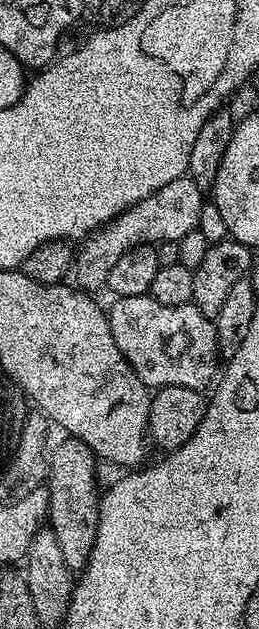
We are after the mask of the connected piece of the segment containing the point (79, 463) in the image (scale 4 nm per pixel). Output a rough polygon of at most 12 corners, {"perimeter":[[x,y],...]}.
{"perimeter":[[65,439],[47,457],[48,528],[84,570],[99,531],[97,465]]}

